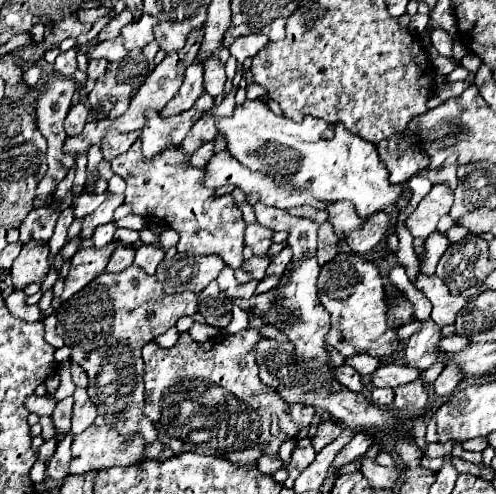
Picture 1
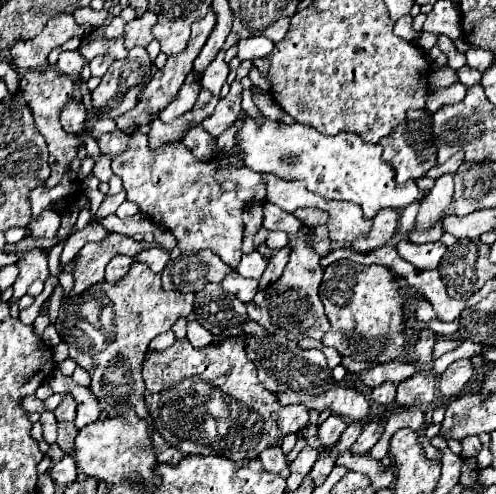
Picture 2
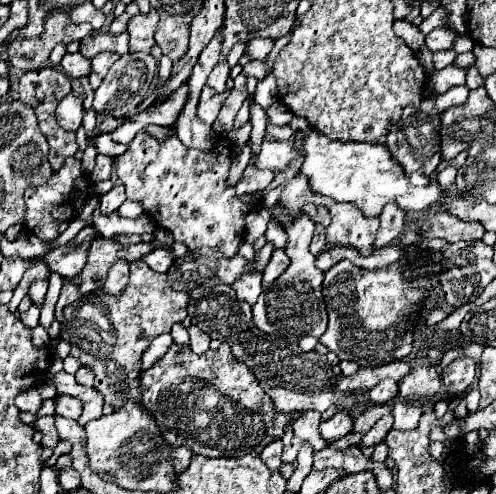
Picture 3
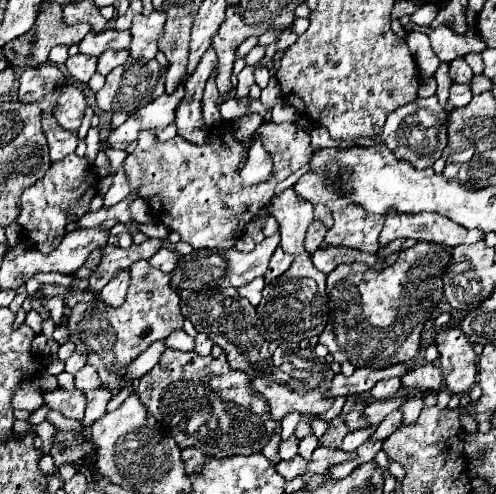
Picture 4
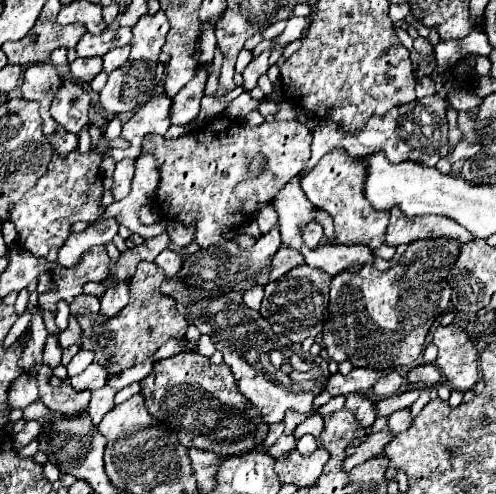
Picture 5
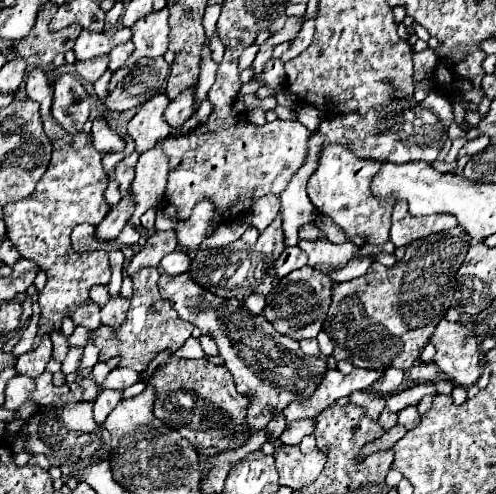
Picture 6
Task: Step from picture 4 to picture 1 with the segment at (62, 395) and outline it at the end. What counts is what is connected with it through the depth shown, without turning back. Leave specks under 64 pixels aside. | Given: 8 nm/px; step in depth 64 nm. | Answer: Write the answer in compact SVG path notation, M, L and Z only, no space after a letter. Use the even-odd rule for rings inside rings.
M64 398L56 404L52 412L52 420L56 424L58 434L66 434L70 430L70 418L72 418L72 398Z

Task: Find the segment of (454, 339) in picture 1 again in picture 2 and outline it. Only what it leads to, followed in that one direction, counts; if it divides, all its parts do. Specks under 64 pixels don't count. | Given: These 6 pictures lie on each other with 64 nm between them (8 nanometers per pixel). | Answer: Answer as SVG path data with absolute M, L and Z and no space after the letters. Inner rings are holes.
M438 340L434 344L434 358L442 356L442 354L446 354L446 352L458 348L458 346L460 346L460 340Z

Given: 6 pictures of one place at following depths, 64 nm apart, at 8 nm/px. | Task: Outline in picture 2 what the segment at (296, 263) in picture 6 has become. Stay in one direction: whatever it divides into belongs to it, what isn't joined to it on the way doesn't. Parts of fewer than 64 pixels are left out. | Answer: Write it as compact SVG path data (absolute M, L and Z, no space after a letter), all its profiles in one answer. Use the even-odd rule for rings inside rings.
M288 246L282 248L282 250L276 250L276 252L270 256L268 266L266 266L266 270L264 270L262 278L260 278L260 290L268 288L270 284L274 284L274 282L282 276L282 272L284 272L284 268L286 268L286 264L288 264L288 256L290 256L290 248L288 248Z

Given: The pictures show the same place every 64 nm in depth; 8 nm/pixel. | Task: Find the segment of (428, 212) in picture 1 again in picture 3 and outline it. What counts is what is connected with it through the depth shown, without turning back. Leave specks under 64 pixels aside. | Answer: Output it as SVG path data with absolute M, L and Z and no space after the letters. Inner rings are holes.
M448 164L448 166L438 174L438 184L440 184L442 188L452 188L454 178L456 178L456 168L454 168L452 164Z

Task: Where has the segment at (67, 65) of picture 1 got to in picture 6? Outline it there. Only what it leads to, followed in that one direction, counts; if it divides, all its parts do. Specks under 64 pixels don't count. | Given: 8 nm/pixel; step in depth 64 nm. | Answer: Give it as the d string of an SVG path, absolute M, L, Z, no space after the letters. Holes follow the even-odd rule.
M104 54L104 56L96 56L92 60L84 60L84 62L76 62L76 72L88 80L88 82L96 82L106 70L108 70L108 64L110 64L110 56Z

